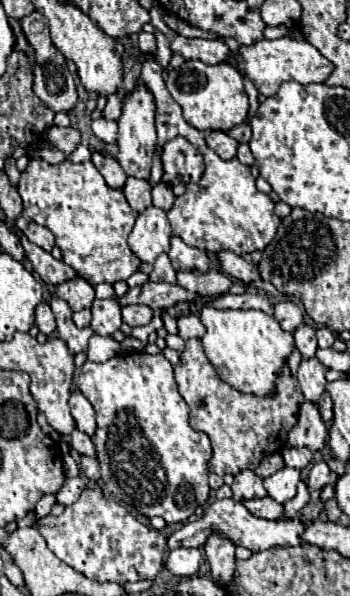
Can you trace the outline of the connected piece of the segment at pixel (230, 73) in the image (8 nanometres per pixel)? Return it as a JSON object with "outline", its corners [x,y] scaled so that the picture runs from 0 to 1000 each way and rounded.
{"outline":[[[529,102],[511,116],[483,119],[471,143],[489,163],[517,176],[529,203],[569,220],[654,220],[706,200],[711,169],[694,126],[660,106],[591,109],[580,102]]]}

